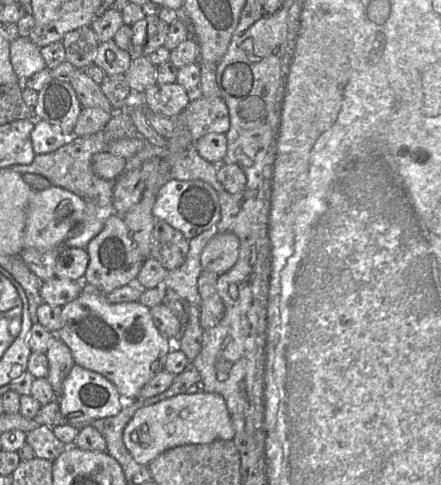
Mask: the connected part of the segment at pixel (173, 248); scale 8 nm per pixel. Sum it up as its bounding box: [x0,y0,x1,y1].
[151,220,189,271]

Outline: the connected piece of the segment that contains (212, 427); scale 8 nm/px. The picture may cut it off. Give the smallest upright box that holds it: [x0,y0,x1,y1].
[123,393,235,466]

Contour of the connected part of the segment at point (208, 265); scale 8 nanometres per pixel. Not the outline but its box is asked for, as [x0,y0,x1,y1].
[201,233,239,276]

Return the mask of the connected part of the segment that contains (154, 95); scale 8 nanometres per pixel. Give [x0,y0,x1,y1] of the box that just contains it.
[145,83,194,118]

